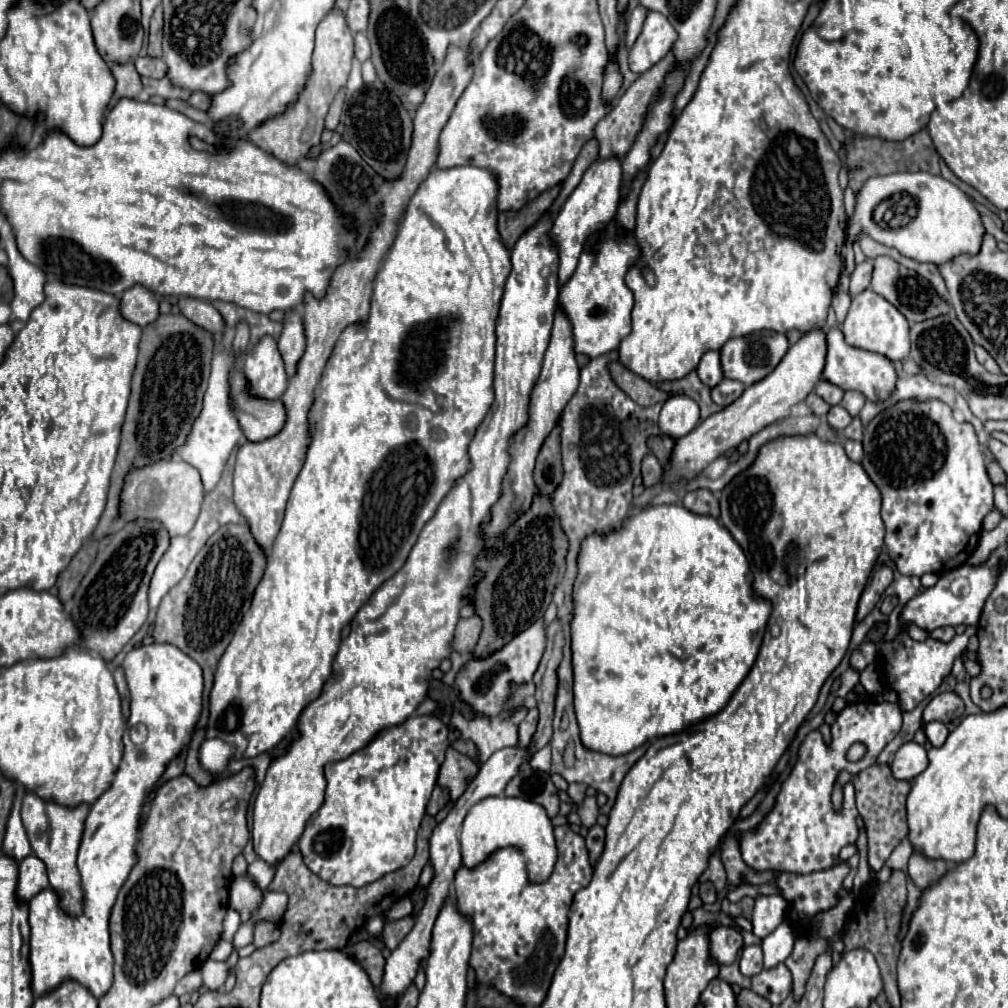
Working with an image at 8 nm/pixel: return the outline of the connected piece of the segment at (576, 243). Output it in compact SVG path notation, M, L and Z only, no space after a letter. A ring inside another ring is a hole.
M617 158L595 160L583 174L583 180L579 182L579 186L567 198L565 206L555 216L553 226L549 230L549 238L557 246L557 252L559 252L559 284L561 286L575 272L579 256L587 250L587 242L591 240L591 236L603 232L613 220L615 210L619 206L619 198L621 198L621 178L623 178L621 170L623 168Z

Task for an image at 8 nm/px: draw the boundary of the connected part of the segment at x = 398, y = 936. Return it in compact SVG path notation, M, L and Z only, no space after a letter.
M407 916L407 918L401 918L401 920L385 920L385 928L383 928L383 942L389 950L397 948L397 944L405 938L405 934L413 928L415 920L413 916Z

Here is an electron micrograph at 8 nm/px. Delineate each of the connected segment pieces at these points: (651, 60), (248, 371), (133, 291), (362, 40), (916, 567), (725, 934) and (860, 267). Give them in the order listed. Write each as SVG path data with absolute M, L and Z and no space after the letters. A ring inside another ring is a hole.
M647 12L643 32L629 52L629 68L635 74L647 72L673 48L675 40L677 32L669 20L661 12Z
M263 336L253 350L245 354L243 374L253 394L269 400L281 398L287 388L287 372L273 336Z
M133 286L119 296L119 312L125 320L137 326L147 326L159 316L157 296L143 286Z
M363 32L355 34L355 56L357 56L357 60L365 62L369 58L369 54L371 52L369 52L369 40L367 40L367 36Z
M929 400L929 402L897 402L893 408L881 412L879 416L875 416L869 426L865 428L865 436L863 436L863 448L865 448L865 458L863 458L863 468L869 474L869 478L875 482L875 486L879 488L881 496L883 496L883 506L881 506L881 518L885 522L885 548L891 556L891 560L895 562L897 570L905 576L923 576L927 572L947 572L953 568L959 568L961 564L965 564L969 560L969 556L973 554L973 550L977 548L979 542L979 534L981 534L981 522L985 518L987 512L991 512L993 508L993 484L987 476L985 470L985 458L981 454L981 446L977 442L977 434L973 430L971 424L967 422L957 422L951 414L951 408L941 402L941 400Z
M717 926L711 932L711 954L719 964L731 964L743 946L741 930L735 926Z
M871 260L857 264L855 272L851 274L851 296L857 296L859 292L863 292L871 286L871 274L873 274L873 262Z

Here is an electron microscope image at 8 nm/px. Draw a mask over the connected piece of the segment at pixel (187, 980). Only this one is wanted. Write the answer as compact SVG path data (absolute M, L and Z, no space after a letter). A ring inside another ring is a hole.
M193 970L193 972L189 972L189 974L177 984L175 994L177 994L177 996L183 996L183 994L187 994L187 992L197 990L199 986L201 986L201 972L199 972L199 970Z

